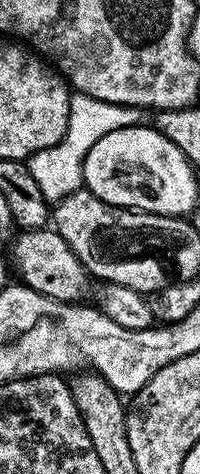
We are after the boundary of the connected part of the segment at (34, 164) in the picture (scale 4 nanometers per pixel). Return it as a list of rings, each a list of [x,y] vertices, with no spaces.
[[[76,94],[71,100],[71,112],[69,113],[69,125],[65,137],[57,145],[46,147],[35,152],[26,165],[33,173],[33,181],[37,181],[37,189],[45,196],[48,204],[60,203],[69,193],[80,190],[83,187],[83,162],[101,137],[105,133],[113,133],[122,127],[138,126],[143,115],[140,108],[126,107],[116,103],[106,103],[91,99],[87,95]]]

